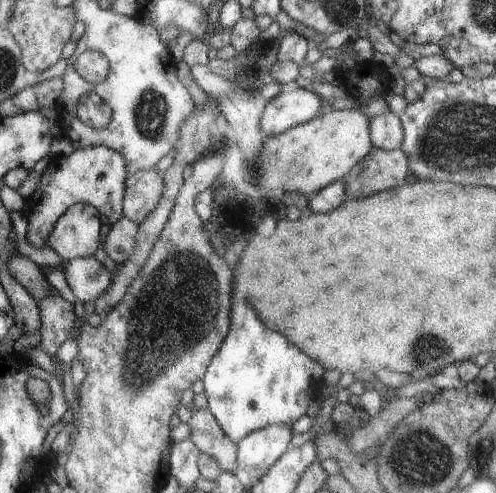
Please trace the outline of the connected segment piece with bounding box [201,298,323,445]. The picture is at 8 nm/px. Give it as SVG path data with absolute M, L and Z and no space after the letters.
M241 298L231 304L229 327L222 344L207 364L202 375L203 394L207 399L207 411L214 417L215 422L225 437L232 443L237 442L256 429L280 423L291 426L297 419L306 415L313 404L315 396L315 380L323 376L321 364L309 360L303 352L299 352L293 344L289 344L277 332L267 330L259 320L255 310Z

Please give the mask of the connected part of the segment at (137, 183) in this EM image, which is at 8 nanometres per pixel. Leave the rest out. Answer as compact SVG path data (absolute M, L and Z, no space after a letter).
M152 169L127 176L121 202L122 218L139 225L157 205L162 192L162 176Z

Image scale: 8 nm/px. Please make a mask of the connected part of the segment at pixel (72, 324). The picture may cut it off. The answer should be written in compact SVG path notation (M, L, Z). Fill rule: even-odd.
M61 296L48 297L37 302L41 340L35 347L51 358L54 358L62 342L73 336L78 325L72 302L71 298Z

